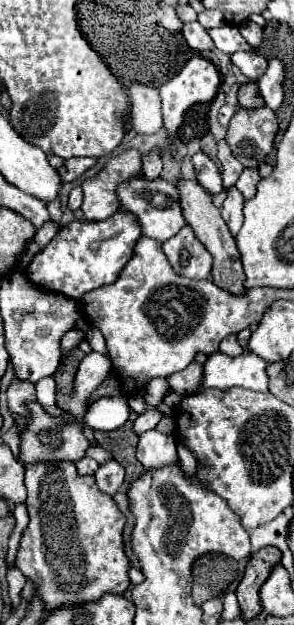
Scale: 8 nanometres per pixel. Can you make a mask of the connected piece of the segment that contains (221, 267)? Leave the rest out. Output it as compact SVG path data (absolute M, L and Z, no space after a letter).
M178 180L176 182L178 190L180 190L180 204L184 210L184 218L188 222L188 226L194 230L194 234L198 236L198 240L206 246L206 250L212 254L214 264L212 264L212 282L232 294L244 294L244 270L242 270L242 262L240 262L240 254L236 248L236 240L230 234L224 218L220 216L220 210L212 204L212 196L206 194L206 190L202 190L202 186L198 186L196 180Z

